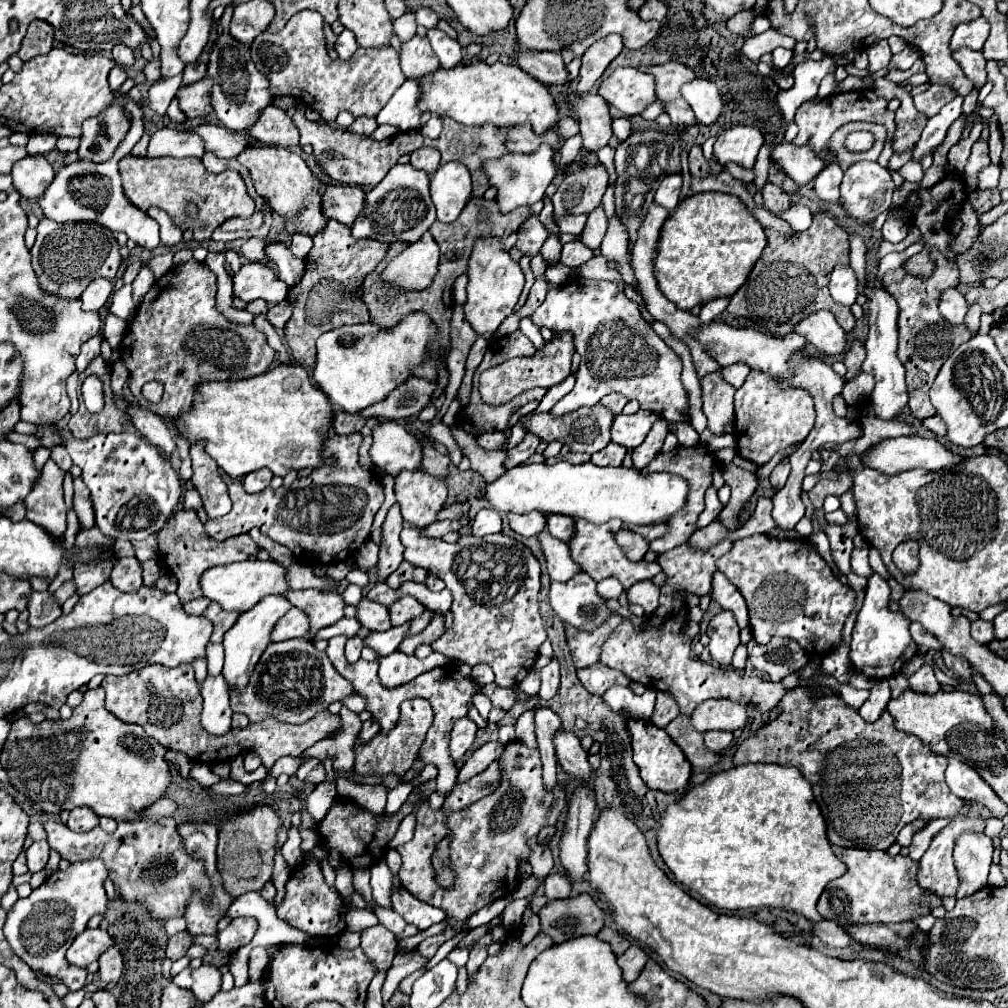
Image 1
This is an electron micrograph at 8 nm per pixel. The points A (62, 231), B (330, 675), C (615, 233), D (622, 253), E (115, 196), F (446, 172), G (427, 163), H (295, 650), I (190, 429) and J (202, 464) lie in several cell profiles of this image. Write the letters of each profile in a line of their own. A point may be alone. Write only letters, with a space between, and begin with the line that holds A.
A
B H
C D
E
F
G
I
J

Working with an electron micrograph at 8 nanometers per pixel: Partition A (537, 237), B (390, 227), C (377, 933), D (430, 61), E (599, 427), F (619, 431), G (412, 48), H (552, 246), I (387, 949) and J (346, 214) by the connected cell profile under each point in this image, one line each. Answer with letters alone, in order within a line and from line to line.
A
B
C I
D G
E
F
H
J

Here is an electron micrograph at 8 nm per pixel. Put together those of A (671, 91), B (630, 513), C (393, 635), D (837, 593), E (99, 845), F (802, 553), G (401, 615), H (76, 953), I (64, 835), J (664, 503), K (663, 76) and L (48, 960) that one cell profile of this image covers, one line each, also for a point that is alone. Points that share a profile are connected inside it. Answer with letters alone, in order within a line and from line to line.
A K
B J
C
D F
E I
G
H
L

